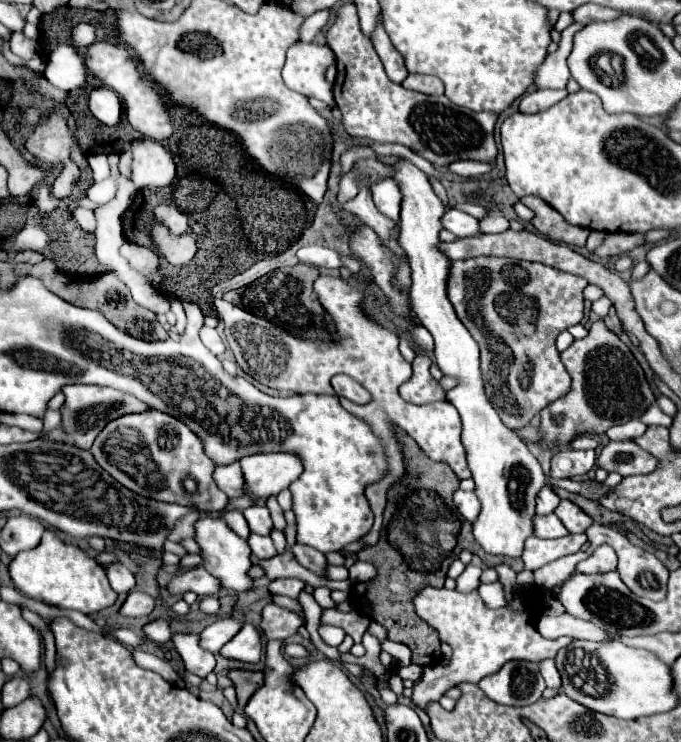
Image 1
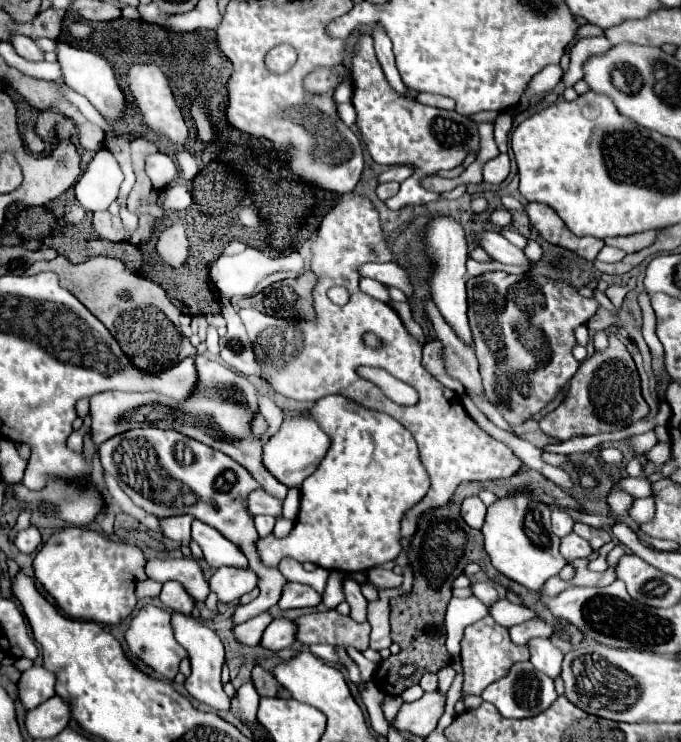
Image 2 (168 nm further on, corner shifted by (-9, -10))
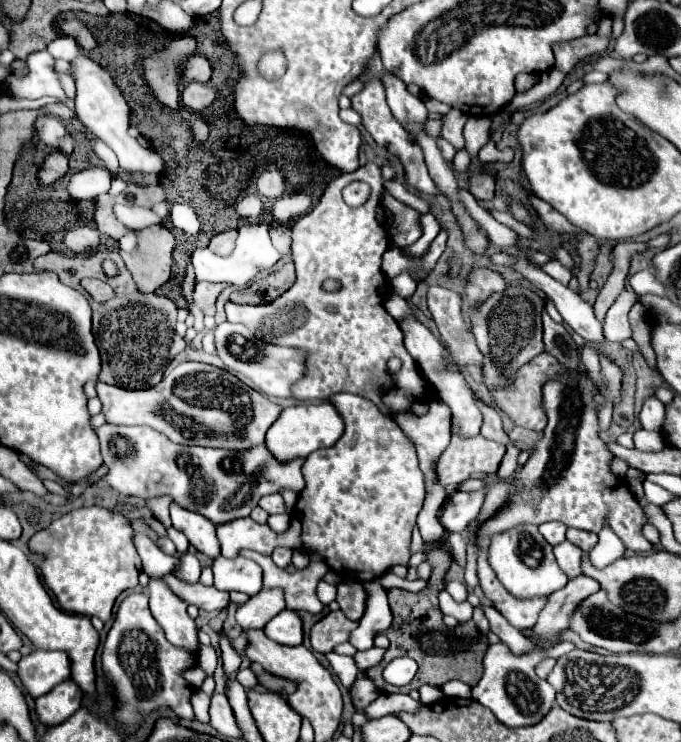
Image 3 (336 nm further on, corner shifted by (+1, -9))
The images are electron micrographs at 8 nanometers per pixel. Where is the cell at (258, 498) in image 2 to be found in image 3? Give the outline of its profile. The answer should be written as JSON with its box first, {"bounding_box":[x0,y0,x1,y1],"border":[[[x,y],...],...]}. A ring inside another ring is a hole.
{"bounding_box":[259,493,287,515],"border":[[[275,493],[275,495],[265,495],[265,497],[261,497],[259,507],[265,509],[269,515],[273,515],[273,513],[287,513],[287,509],[285,509],[285,505],[283,505],[283,497],[277,495],[277,493]]]}

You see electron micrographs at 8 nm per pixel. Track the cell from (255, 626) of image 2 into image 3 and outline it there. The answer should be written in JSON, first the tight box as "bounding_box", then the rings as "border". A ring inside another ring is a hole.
{"bounding_box":[237,589,285,631],"border":[[[279,589],[259,591],[247,603],[239,605],[239,609],[237,609],[237,625],[243,631],[263,629],[267,625],[267,621],[271,617],[275,617],[283,609],[285,609],[283,591],[279,591]]]}

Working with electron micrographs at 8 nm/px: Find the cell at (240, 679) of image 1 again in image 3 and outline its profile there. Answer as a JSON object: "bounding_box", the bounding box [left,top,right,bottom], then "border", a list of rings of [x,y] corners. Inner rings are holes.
{"bounding_box":[251,663,295,695],"border":[[[251,663],[251,669],[253,673],[257,675],[257,681],[259,685],[263,685],[265,689],[269,691],[275,691],[275,693],[283,693],[283,695],[291,695],[295,691],[295,685],[287,679],[281,679],[281,677],[275,677],[275,675],[269,675],[267,671],[261,669],[261,665],[257,663]]]}

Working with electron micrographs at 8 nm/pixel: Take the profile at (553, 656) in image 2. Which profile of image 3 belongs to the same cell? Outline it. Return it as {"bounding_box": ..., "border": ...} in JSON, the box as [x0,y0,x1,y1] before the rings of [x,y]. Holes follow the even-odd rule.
{"bounding_box":[483,607,535,655],"border":[[[483,607],[485,611],[485,617],[489,619],[489,625],[491,625],[491,631],[503,641],[507,643],[507,647],[515,653],[515,655],[527,655],[535,649],[535,643],[525,637],[519,629],[515,629],[513,625],[507,623],[507,619],[495,609],[495,607]]]}

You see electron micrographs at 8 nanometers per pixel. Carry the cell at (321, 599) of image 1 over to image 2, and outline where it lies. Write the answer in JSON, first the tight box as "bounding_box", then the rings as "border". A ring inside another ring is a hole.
{"bounding_box":[323,572,347,608],"border":[[[329,572],[329,580],[327,580],[327,586],[325,586],[325,592],[323,592],[323,604],[325,608],[335,608],[337,604],[341,604],[345,600],[345,594],[343,594],[343,580],[347,576],[343,572]]]}

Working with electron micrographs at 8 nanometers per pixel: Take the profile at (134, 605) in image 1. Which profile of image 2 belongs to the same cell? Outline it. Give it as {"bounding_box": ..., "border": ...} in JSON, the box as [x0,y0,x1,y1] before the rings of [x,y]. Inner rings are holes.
{"bounding_box":[159,582,195,614],"border":[[[165,582],[163,590],[159,594],[163,606],[171,612],[181,612],[181,614],[191,614],[195,608],[195,600],[191,594],[185,592],[185,588],[179,582]]]}

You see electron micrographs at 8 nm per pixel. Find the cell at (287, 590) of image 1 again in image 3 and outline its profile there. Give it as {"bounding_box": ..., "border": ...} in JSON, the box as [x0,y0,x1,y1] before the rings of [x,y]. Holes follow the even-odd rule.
{"bounding_box":[241,551,329,613],"border":[[[255,551],[241,553],[243,557],[253,559],[263,569],[263,589],[281,589],[285,593],[285,605],[293,611],[309,611],[319,613],[323,603],[315,595],[317,583],[325,577],[329,567],[323,561],[309,563],[305,569],[297,573],[289,573],[279,569],[271,557],[263,557]]]}

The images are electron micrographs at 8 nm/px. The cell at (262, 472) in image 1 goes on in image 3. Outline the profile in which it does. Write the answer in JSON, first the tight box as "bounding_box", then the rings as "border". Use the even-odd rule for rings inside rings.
{"bounding_box":[265,401,343,461],"border":[[[329,401],[321,403],[303,403],[303,405],[293,405],[281,411],[277,421],[269,427],[265,445],[269,451],[273,451],[273,457],[277,461],[293,461],[293,459],[307,459],[309,453],[321,449],[321,447],[331,447],[343,433],[343,419],[335,411],[335,407]]]}

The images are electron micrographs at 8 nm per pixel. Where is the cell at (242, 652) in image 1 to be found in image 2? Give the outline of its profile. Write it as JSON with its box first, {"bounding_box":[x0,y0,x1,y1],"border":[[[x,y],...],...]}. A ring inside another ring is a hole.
{"bounding_box":[259,618,297,650],"border":[[[277,618],[267,626],[259,646],[263,650],[281,650],[289,648],[295,642],[297,642],[297,624],[289,618]]]}

